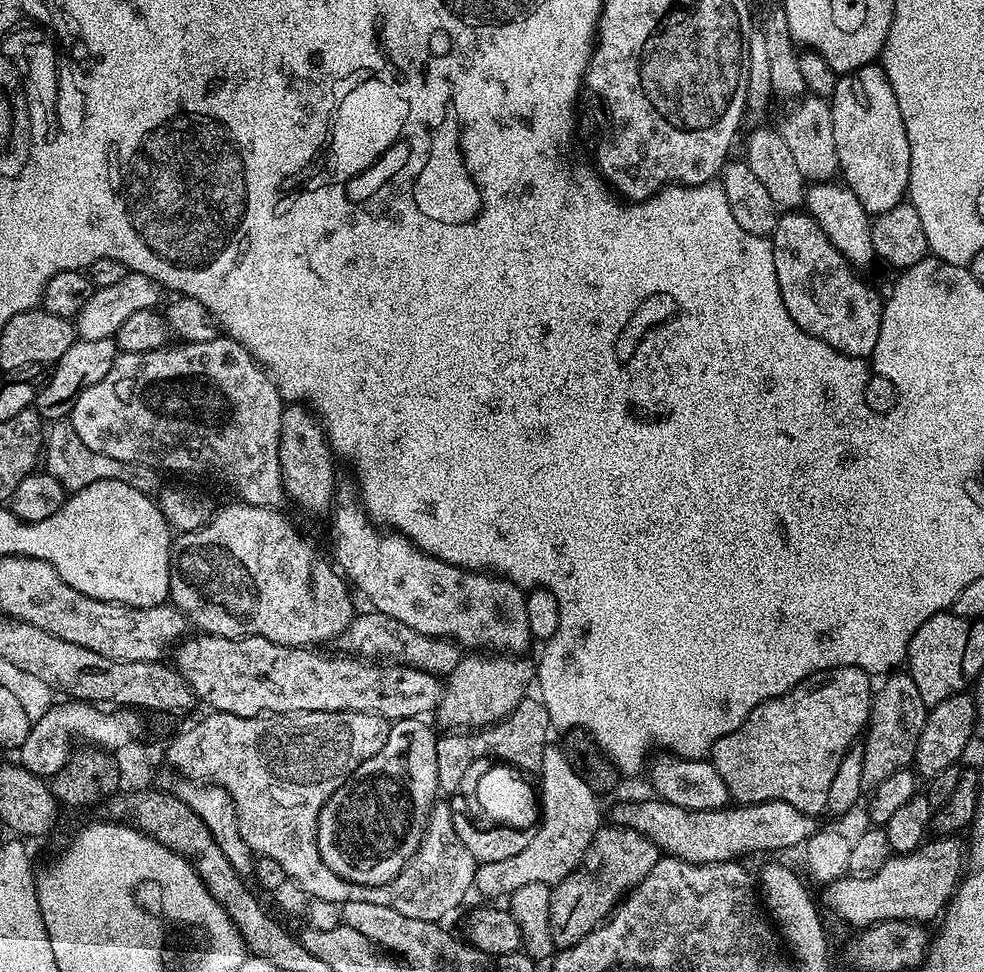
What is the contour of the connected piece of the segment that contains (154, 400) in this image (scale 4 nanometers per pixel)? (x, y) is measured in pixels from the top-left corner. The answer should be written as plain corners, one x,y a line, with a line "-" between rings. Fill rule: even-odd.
218,334
206,342
174,344
142,354
120,352
110,374
78,394
70,417
75,433
95,453
120,462
148,464
164,474
217,476
237,501
279,509
286,500
278,462
280,419
286,402
272,377
229,336

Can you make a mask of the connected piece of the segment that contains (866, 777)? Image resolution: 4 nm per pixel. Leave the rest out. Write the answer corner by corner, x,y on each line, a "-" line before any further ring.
907,674
887,677
884,685
875,689
872,697
872,715
868,717
866,735
862,740
864,761
862,762
862,786
865,790
877,788
890,774
909,767
915,761
918,738
930,711
922,702
914,678

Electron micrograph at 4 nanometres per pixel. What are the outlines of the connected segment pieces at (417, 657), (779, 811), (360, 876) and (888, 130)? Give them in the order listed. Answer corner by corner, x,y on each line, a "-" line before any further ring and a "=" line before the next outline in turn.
375,610
367,611
361,616
360,613
353,615
350,626
338,638
341,653
377,662
405,664
437,678
447,678
454,670
454,666
458,666
462,649
453,640
445,640
442,636
418,634
418,630
410,630
406,622
390,618
390,614
382,614
=
651,799
614,805
611,823
638,830
638,834
648,836
650,842
657,844
661,853
691,864
726,864
739,861
747,852
780,852
783,848
796,848
799,844
807,845
818,832
817,817
781,800
690,810
671,804
669,800
=
420,718
395,721
388,729
386,746
382,746
382,750
378,750
378,754
374,754
374,758
366,758
366,762
362,762
362,766
358,766
358,770
348,777
344,785
338,790
334,790
334,794
324,803
318,814
316,841
318,850
322,854
322,862
326,862
326,866
330,866
330,870
334,870
334,874
338,874
343,880
349,880
351,884
382,886
386,882
390,882
410,863
412,855
419,850
420,843
424,840
424,827
428,825
428,817
432,815
432,806
438,800
438,754
436,753
438,736
437,733
432,733
424,723
425,721
=
873,62
843,73
837,79
830,103
842,180
854,190
854,198
862,202
873,218
905,203
910,178
910,142
906,138
902,110
898,110
898,98
894,98
894,90
890,90
884,69

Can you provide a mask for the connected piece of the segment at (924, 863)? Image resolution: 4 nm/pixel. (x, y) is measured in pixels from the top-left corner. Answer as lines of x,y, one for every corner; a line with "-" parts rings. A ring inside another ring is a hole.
940,836
929,838
907,854
893,854
882,866
882,870
874,876
839,876
831,881
824,892
824,900
828,908
840,920
853,924
859,930
876,924
880,920
915,920
917,922
935,921
948,907
961,879
966,871
966,844
956,836

